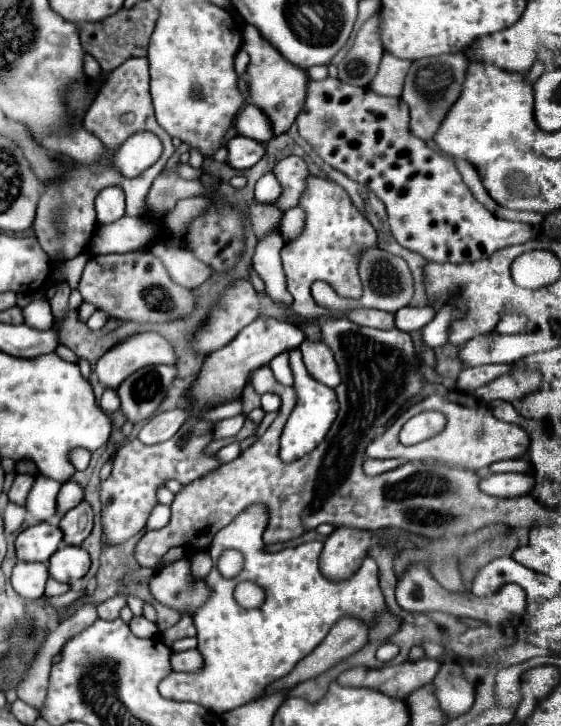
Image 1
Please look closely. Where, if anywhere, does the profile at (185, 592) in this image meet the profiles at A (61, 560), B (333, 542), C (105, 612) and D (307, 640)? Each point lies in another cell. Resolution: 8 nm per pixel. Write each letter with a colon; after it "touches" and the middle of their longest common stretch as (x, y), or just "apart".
A: apart
B: apart
C: apart
D: touches (205, 599)

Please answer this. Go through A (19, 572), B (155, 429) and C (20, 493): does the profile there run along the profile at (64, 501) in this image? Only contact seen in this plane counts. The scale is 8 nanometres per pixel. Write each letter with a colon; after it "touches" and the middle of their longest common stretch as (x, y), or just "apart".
A: apart
B: apart
C: apart

